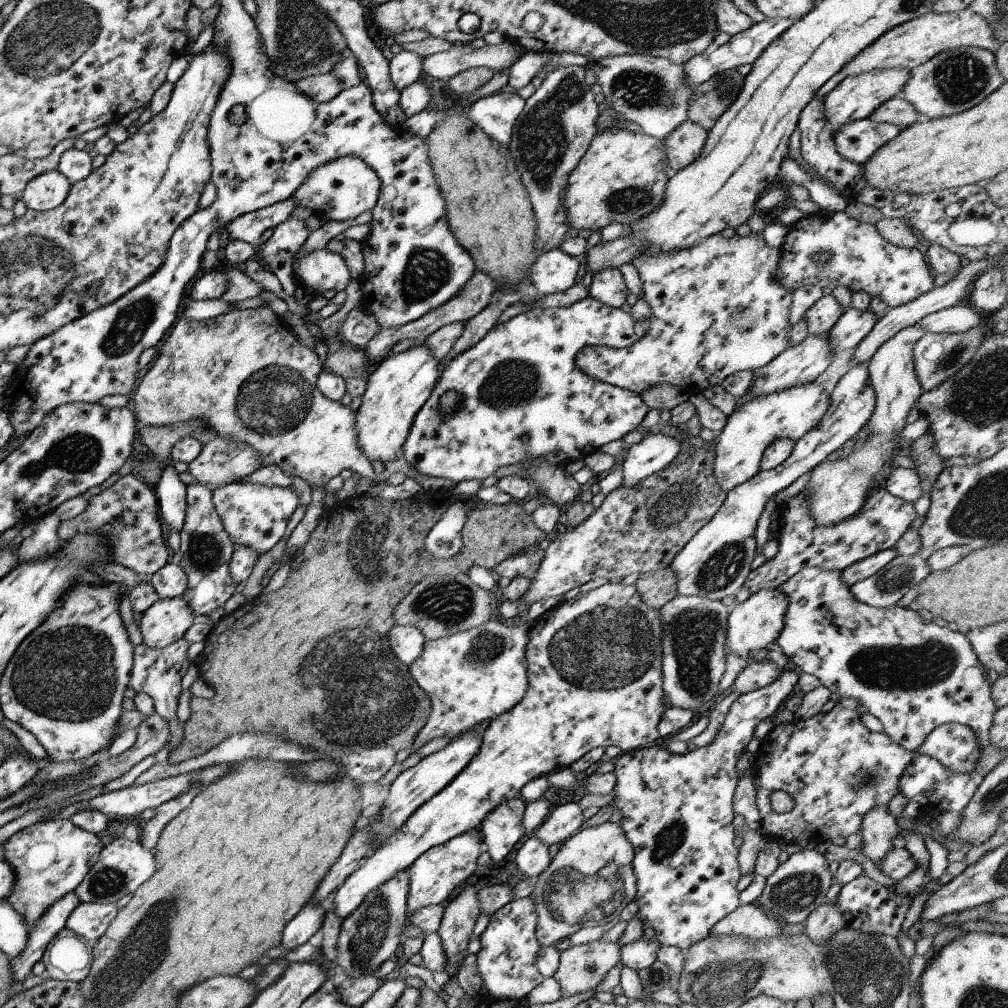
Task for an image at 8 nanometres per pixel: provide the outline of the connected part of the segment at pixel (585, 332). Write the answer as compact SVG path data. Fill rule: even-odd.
M588 296L588 298L580 300L580 302L576 302L570 307L564 306L555 309L535 308L520 313L508 321L500 321L476 346L473 346L471 349L456 356L456 358L452 358L448 362L448 366L444 369L441 378L433 388L428 400L426 400L422 408L418 411L418 414L416 414L406 442L402 446L404 458L420 474L449 478L452 482L456 483L462 480L482 481L484 478L492 476L502 466L510 466L510 464L520 465L528 462L528 460L536 460L536 458L538 460L546 460L546 462L560 467L566 467L573 460L580 460L580 458L584 460L586 456L589 456L592 452L596 452L604 444L608 444L612 440L624 438L626 434L632 432L632 430L636 430L642 420L644 420L646 414L648 414L650 408L636 392L608 384L607 382L600 382L598 379L594 380L588 376L588 373L582 371L581 368L576 368L576 355L586 346L630 347L638 339L635 333L635 320L630 313L626 313L619 308L612 308L607 304L602 304L602 302L598 302L592 296ZM448 390L458 392L460 398L462 398L462 404L460 404L460 408L454 414L442 414L440 412L440 396L444 392L448 392Z

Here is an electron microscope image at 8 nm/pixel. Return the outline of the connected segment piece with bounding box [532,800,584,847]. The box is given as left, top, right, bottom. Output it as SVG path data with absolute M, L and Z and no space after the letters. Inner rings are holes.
M561 800L553 805L548 818L532 833L546 846L558 844L580 830L584 823L582 809L576 802Z

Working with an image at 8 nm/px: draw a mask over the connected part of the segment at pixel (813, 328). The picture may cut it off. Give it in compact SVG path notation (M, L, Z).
M832 294L823 296L803 316L806 328L808 328L808 336L822 336L828 333L843 312L844 308Z

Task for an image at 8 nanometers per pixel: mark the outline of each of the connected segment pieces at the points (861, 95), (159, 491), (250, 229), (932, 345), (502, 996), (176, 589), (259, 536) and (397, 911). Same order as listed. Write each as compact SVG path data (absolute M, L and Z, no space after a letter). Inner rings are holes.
M882 68L862 72L858 76L846 77L824 97L824 118L830 124L832 133L836 134L844 124L868 118L884 102L901 96L902 88L910 80L910 71L902 68Z
M172 463L163 467L161 478L154 491L159 506L159 516L167 531L180 532L186 518L187 486L178 476L179 472Z
M290 197L288 200L277 202L272 206L238 216L225 227L229 240L246 241L252 244L258 253L261 246L260 236L264 234L264 230L275 229L282 222L288 220L294 208L296 208L296 202Z
M983 326L972 328L968 332L963 333L926 333L918 342L916 342L914 354L914 368L916 378L922 386L923 392L928 392L932 388L938 388L944 380L948 380L954 376L960 368L964 368L964 364L968 364L972 360L972 356L976 354L976 350L980 348L980 344L984 339Z
M531 897L515 898L492 914L486 930L480 936L481 948L475 959L481 976L481 983L478 984L485 990L485 993L473 997L478 1005L502 1000L527 1003L530 992L544 980L544 976L536 968L536 956L541 949L536 929L536 904Z
M176 562L166 563L148 581L156 589L161 599L182 597L188 588L188 578Z
M240 482L217 487L213 491L213 503L233 544L252 548L261 555L282 542L290 517L300 505L300 498L296 494L296 489L291 487Z
M409 868L372 890L364 902L347 916L340 928L336 948L336 962L347 978L371 976L388 959L395 959L394 952L402 941L402 932L406 919L407 896L410 888Z

